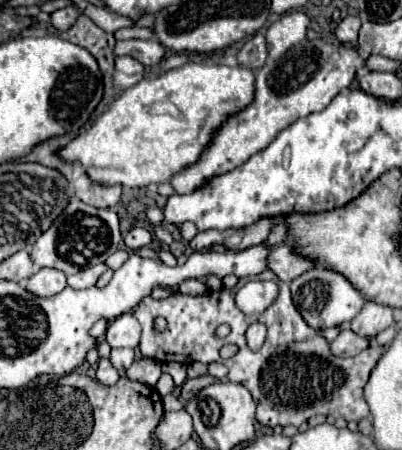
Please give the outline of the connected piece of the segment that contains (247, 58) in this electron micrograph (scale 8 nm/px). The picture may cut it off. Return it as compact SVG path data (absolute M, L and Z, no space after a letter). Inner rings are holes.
M258 31L238 51L238 63L252 69L260 69L266 63L266 59L268 59L266 39L264 39L264 33Z

